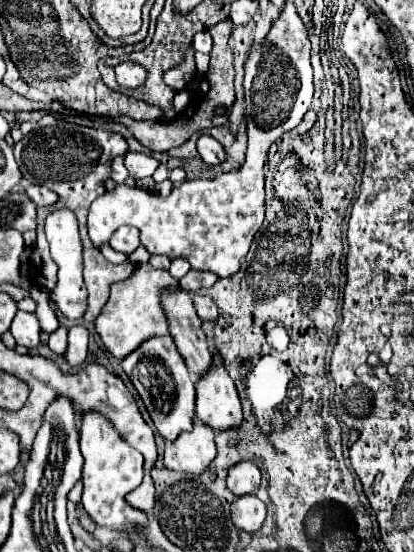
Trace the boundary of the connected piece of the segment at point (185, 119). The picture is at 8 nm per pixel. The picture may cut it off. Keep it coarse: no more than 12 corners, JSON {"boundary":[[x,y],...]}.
{"boundary":[[233,24],[211,28],[211,86],[173,122],[123,120],[151,152],[181,146],[193,132],[227,122],[235,102]]}

